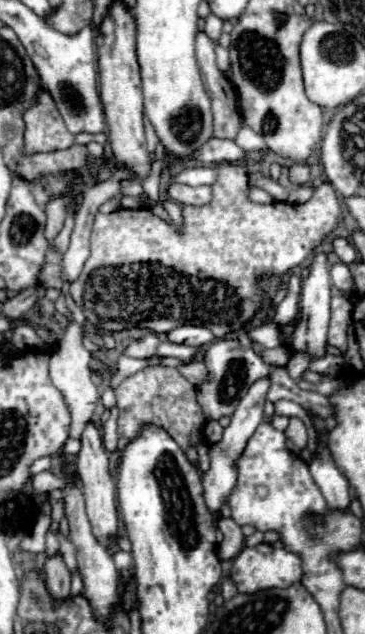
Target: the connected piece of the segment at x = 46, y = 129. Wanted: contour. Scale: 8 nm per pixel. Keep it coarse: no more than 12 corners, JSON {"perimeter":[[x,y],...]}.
{"perimeter":[[41,87],[25,111],[25,153],[69,149],[51,95]]}

